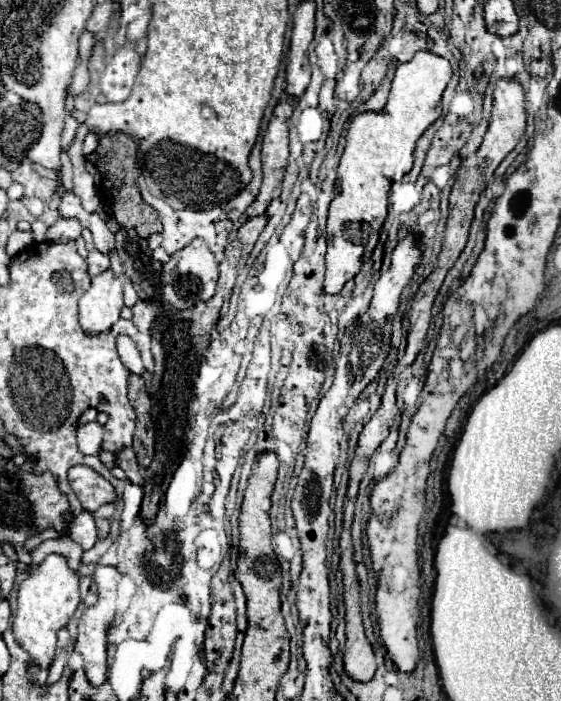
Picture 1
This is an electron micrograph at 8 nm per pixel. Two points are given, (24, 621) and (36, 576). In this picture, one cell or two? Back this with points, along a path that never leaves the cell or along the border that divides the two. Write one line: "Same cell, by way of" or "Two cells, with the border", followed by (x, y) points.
Same cell, by way of (26, 600)

